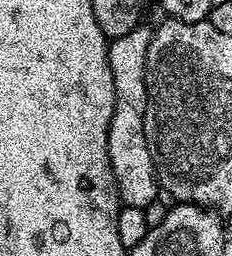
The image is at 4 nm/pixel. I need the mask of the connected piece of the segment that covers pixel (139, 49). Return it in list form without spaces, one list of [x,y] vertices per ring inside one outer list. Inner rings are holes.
[[[137,27],[129,34],[110,41],[107,50],[115,86],[115,110],[109,128],[109,156],[119,186],[120,201],[131,208],[147,208],[161,196],[161,185],[155,174],[153,158],[149,154],[149,142],[145,138],[147,55],[151,33],[150,27]]]

